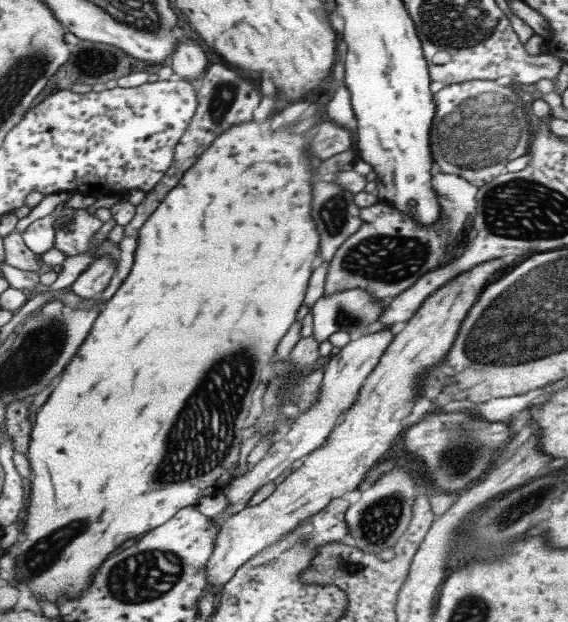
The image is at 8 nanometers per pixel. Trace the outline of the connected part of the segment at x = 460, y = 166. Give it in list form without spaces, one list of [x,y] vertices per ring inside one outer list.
[[[497,80],[449,83],[434,97],[438,110],[431,130],[431,147],[437,170],[457,174],[481,187],[500,175],[508,174],[508,162],[529,154],[537,120],[532,115],[529,97],[511,87],[510,83],[501,84]]]

